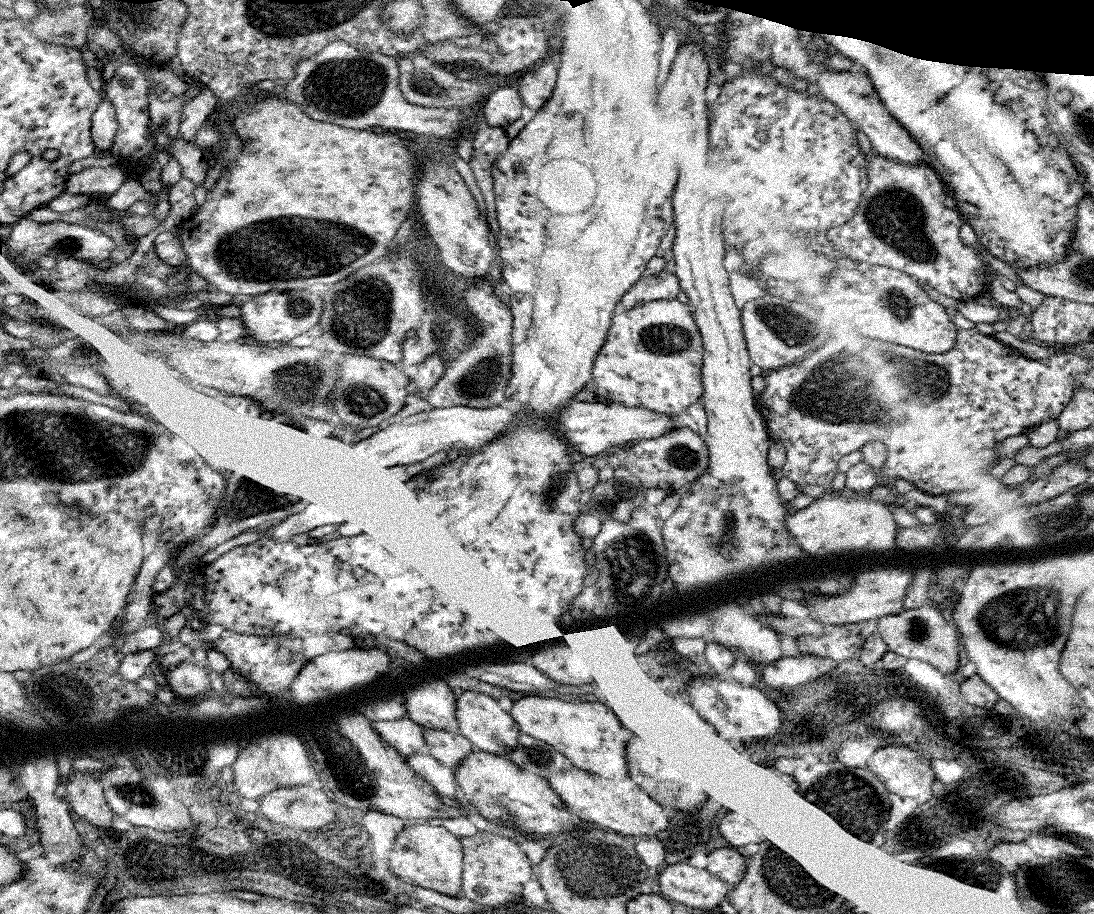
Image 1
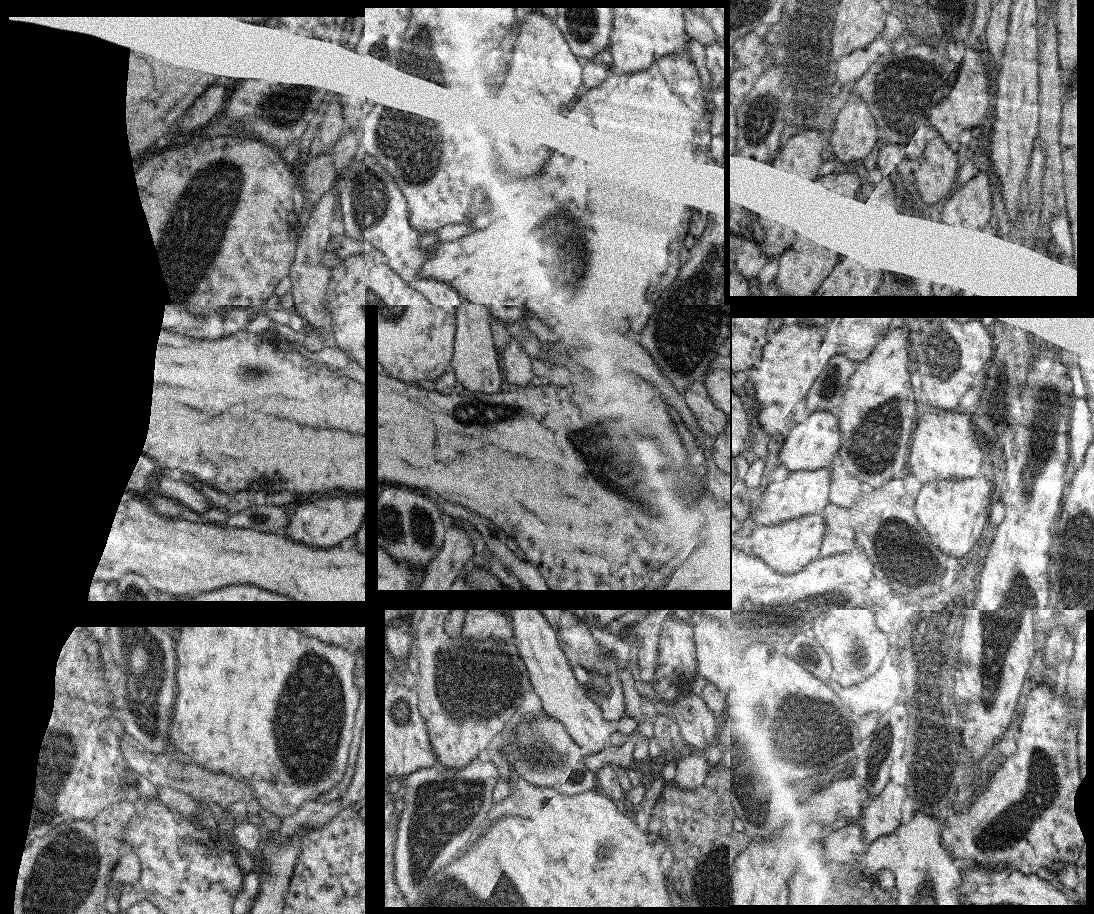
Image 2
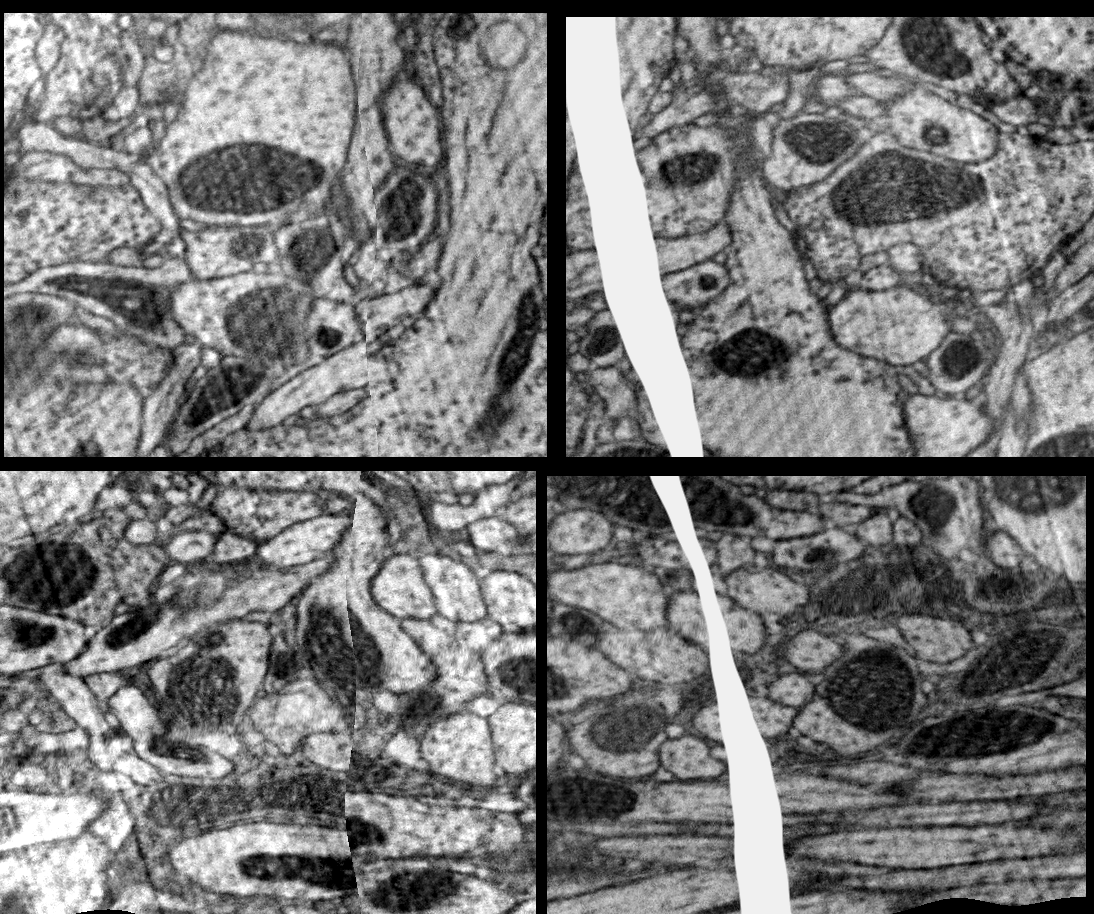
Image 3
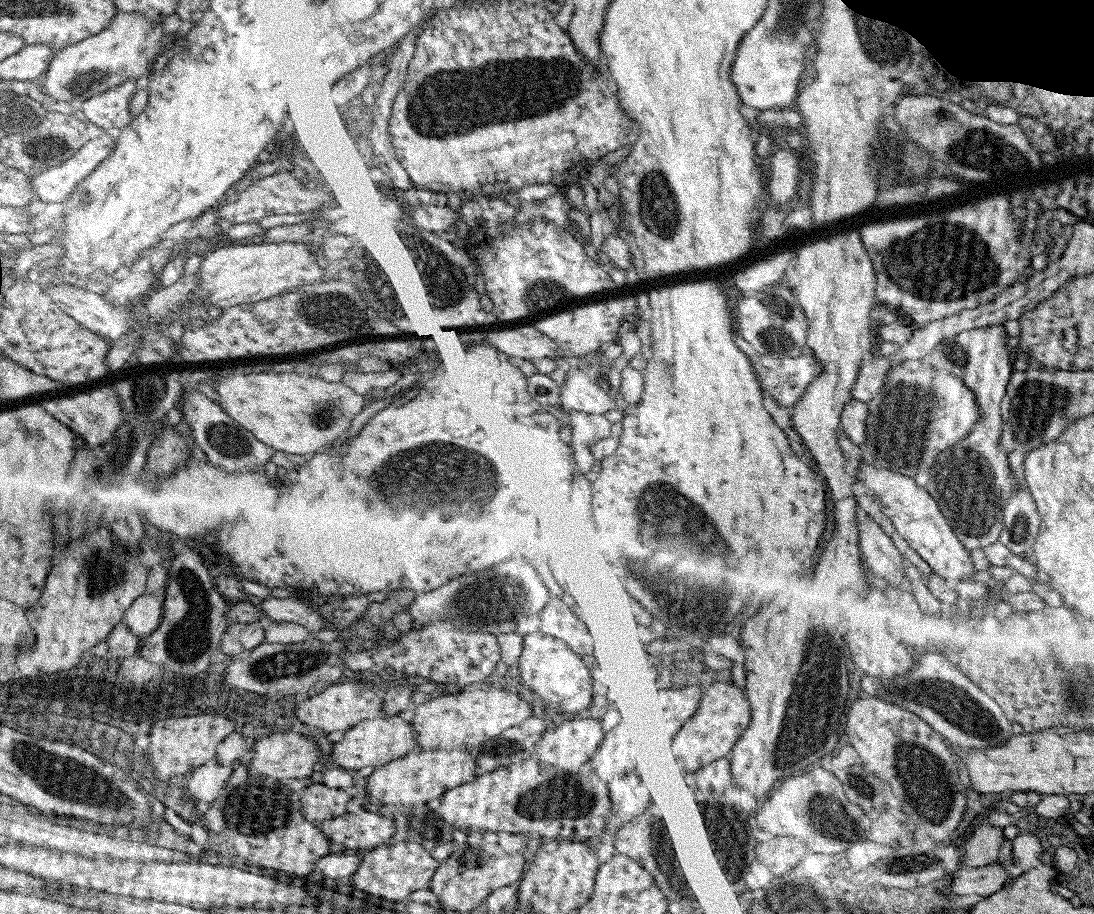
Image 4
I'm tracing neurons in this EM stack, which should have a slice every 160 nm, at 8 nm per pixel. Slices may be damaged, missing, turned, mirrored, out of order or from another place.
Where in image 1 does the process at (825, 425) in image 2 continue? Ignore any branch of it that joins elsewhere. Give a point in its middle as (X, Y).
(480, 720)

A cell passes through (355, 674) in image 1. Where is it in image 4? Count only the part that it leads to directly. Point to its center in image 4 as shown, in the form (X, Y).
(872, 646)

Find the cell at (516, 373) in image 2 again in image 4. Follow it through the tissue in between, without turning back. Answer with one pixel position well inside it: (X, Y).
(581, 394)

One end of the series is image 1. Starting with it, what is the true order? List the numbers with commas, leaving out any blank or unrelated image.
1, 3, 2, 4

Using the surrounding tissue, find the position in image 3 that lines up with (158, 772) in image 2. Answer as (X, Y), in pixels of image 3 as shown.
(192, 33)

